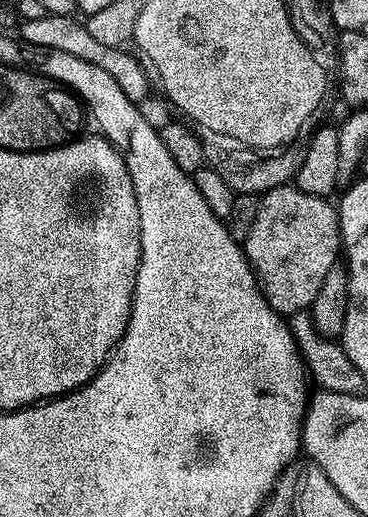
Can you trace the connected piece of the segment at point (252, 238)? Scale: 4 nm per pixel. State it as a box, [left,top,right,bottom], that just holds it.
[244,183,342,318]

